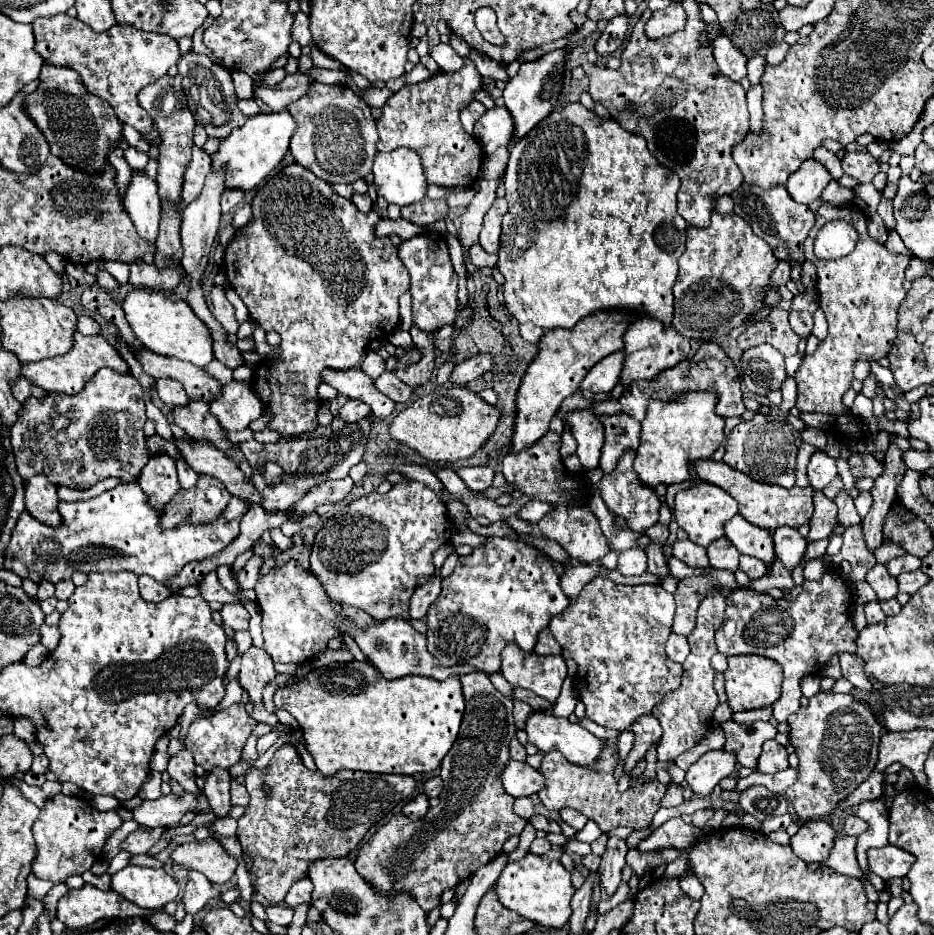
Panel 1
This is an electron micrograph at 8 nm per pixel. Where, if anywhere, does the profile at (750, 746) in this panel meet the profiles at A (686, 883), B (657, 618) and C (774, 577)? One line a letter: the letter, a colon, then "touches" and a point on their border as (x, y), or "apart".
A: apart
B: apart
C: apart

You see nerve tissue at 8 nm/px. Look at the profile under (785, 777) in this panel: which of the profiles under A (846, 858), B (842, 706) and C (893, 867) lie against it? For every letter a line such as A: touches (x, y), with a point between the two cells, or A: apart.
A: apart
B: touches (794, 782)
C: apart

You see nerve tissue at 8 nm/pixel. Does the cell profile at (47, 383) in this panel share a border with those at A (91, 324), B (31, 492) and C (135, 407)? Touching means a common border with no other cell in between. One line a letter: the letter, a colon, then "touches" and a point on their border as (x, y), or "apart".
A: touches (86, 334)
B: apart
C: touches (87, 381)

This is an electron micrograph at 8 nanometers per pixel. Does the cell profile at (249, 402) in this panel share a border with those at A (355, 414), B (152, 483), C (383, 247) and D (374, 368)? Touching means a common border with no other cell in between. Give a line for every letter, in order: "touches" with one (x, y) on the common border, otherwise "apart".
A: apart
B: apart
C: touches (258, 397)
D: apart

